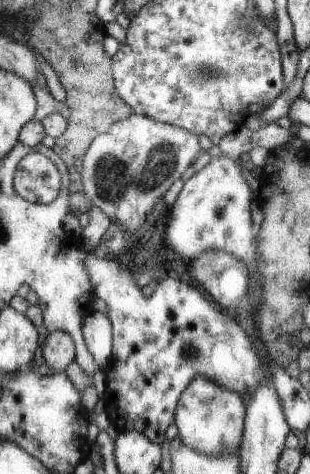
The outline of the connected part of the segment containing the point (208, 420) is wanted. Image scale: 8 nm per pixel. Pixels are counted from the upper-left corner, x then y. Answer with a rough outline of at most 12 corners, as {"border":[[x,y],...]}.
{"border":[[200,376],[179,397],[175,433],[201,454],[241,448],[245,404]]}

